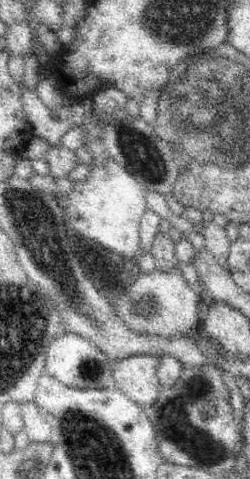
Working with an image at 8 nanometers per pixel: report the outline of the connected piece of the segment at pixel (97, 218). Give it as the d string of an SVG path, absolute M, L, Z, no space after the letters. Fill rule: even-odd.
M113 159L104 164L94 160L91 165L93 171L87 181L76 182L75 191L70 196L59 196L64 206L65 226L128 262L137 260L142 253L139 226L146 211L144 197L147 190Z

